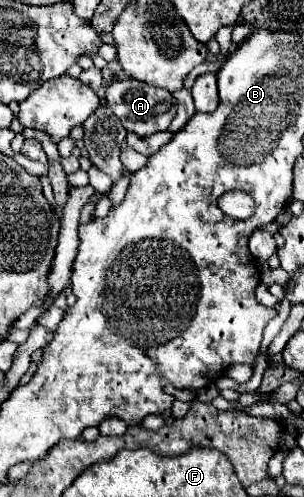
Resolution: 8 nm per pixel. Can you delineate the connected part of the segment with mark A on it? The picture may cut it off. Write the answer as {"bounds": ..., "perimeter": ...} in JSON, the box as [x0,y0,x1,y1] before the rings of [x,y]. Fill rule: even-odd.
{"bounds":[105,79,177,137],"perimeter":[[[131,79],[113,81],[107,87],[105,99],[107,99],[107,107],[123,121],[125,129],[139,133],[139,137],[147,137],[147,135],[153,135],[157,131],[167,131],[167,127],[171,125],[171,121],[177,113],[177,101],[167,89],[143,85],[141,81],[131,81]]]}

